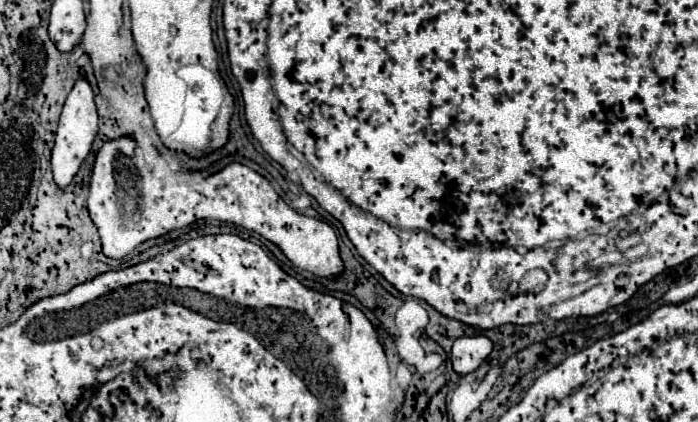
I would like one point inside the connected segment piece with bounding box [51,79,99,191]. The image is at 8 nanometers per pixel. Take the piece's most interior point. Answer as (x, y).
(77, 128)

